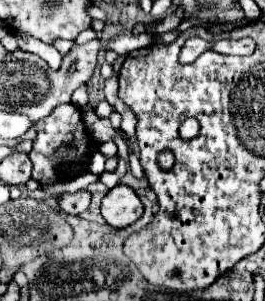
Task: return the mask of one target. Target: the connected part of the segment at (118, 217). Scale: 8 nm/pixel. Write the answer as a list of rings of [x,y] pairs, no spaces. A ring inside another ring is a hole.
[[[115,185],[103,197],[101,215],[111,227],[125,229],[143,215],[143,205],[141,205],[137,193],[131,187]]]

